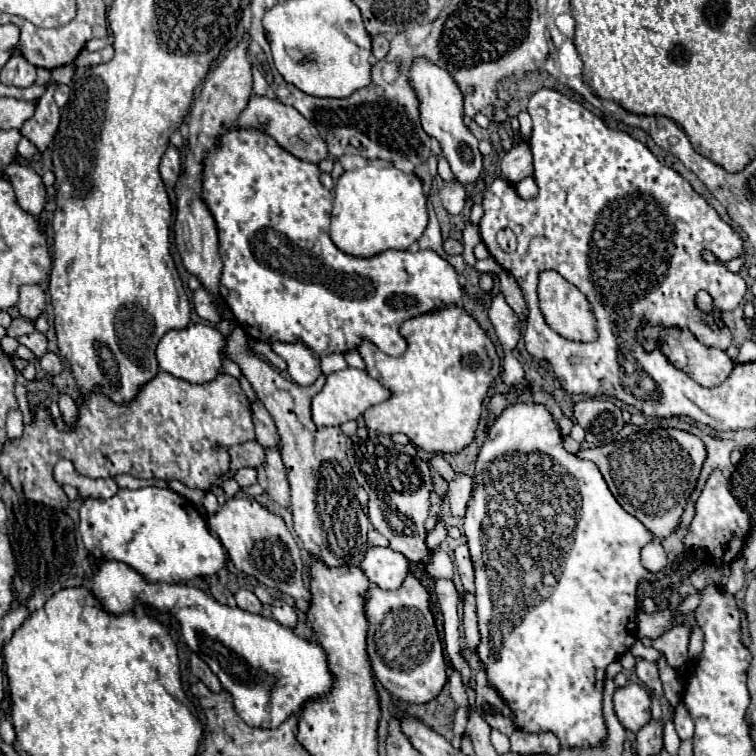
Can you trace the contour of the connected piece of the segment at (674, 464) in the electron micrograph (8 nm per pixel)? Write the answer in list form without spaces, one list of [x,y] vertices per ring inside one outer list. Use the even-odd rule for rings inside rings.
[[[654,429],[654,431],[638,431],[622,441],[614,441],[596,449],[580,449],[576,453],[580,459],[590,459],[598,465],[600,473],[604,475],[612,495],[616,497],[616,501],[634,517],[638,517],[644,527],[648,531],[652,531],[656,537],[668,537],[680,521],[680,515],[684,511],[684,505],[690,497],[690,491],[694,489],[692,483],[698,481],[700,475],[700,467],[706,459],[706,447],[704,443],[696,437],[690,435],[686,431],[678,431],[678,429]]]

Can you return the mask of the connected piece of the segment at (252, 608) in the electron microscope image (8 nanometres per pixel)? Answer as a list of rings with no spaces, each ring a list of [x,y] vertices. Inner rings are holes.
[[[240,589],[234,597],[236,597],[236,603],[238,603],[240,609],[250,611],[250,613],[260,613],[262,611],[262,603],[260,603],[260,599],[252,591]]]

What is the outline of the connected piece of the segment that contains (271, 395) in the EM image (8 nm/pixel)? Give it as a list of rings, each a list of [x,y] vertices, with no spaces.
[[[236,327],[232,337],[228,337],[226,341],[226,355],[240,365],[244,377],[252,383],[258,399],[264,403],[278,427],[282,441],[282,459],[292,491],[290,503],[294,513],[294,529],[304,545],[304,551],[322,559],[324,565],[330,569],[344,565],[358,567],[366,555],[368,515],[356,499],[358,483],[346,457],[346,435],[340,427],[314,425],[308,409],[312,395],[322,389],[326,375],[318,377],[316,383],[312,383],[310,387],[300,387],[280,377],[280,373],[272,369],[266,361],[258,361],[260,357],[248,351],[246,333],[240,327]]]

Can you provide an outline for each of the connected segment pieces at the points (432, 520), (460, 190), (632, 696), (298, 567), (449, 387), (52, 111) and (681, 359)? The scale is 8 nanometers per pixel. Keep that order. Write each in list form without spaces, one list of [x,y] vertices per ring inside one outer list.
[[[432,493],[432,507],[430,507],[430,515],[428,515],[428,519],[426,519],[426,529],[428,529],[428,531],[434,529],[438,517],[440,517],[440,501],[442,501],[442,499],[440,499],[436,493]]]
[[[446,183],[446,185],[440,189],[440,199],[442,199],[444,209],[446,209],[450,215],[458,215],[458,213],[464,209],[464,203],[466,203],[466,189],[464,189],[462,185]]]
[[[630,683],[616,689],[614,711],[626,731],[638,733],[650,721],[650,695],[644,687]]]
[[[234,497],[226,501],[216,515],[208,517],[208,525],[212,533],[218,533],[222,545],[238,569],[254,575],[270,589],[280,589],[294,599],[310,599],[308,589],[304,589],[304,563],[300,549],[280,515],[266,509],[256,499]]]
[[[456,305],[404,321],[400,325],[400,335],[408,343],[404,355],[400,357],[388,357],[374,343],[366,339],[358,347],[358,353],[362,355],[366,363],[368,375],[380,381],[390,391],[388,401],[382,401],[364,411],[364,421],[368,429],[384,433],[384,435],[404,433],[410,437],[410,441],[416,447],[428,453],[462,451],[474,439],[474,431],[478,427],[480,413],[482,413],[482,403],[490,389],[490,383],[500,377],[500,357],[496,353],[494,343],[484,335],[478,321]]]
[[[51,84],[46,92],[42,95],[36,113],[32,119],[28,119],[20,133],[22,137],[26,137],[28,141],[32,141],[36,145],[38,151],[44,151],[50,141],[54,139],[54,133],[58,129],[58,121],[60,121],[60,109],[54,100],[54,92],[58,88],[58,84]]]
[[[642,321],[640,329],[636,331],[636,337],[638,337],[638,341],[642,343],[642,347],[646,351],[654,351],[658,347],[658,339],[660,339],[660,349],[668,357],[668,361],[676,369],[684,371],[690,379],[694,379],[696,383],[700,383],[702,387],[716,387],[716,385],[720,385],[730,375],[730,371],[732,371],[732,361],[730,361],[730,357],[724,351],[700,343],[688,329],[662,327],[660,323]]]

